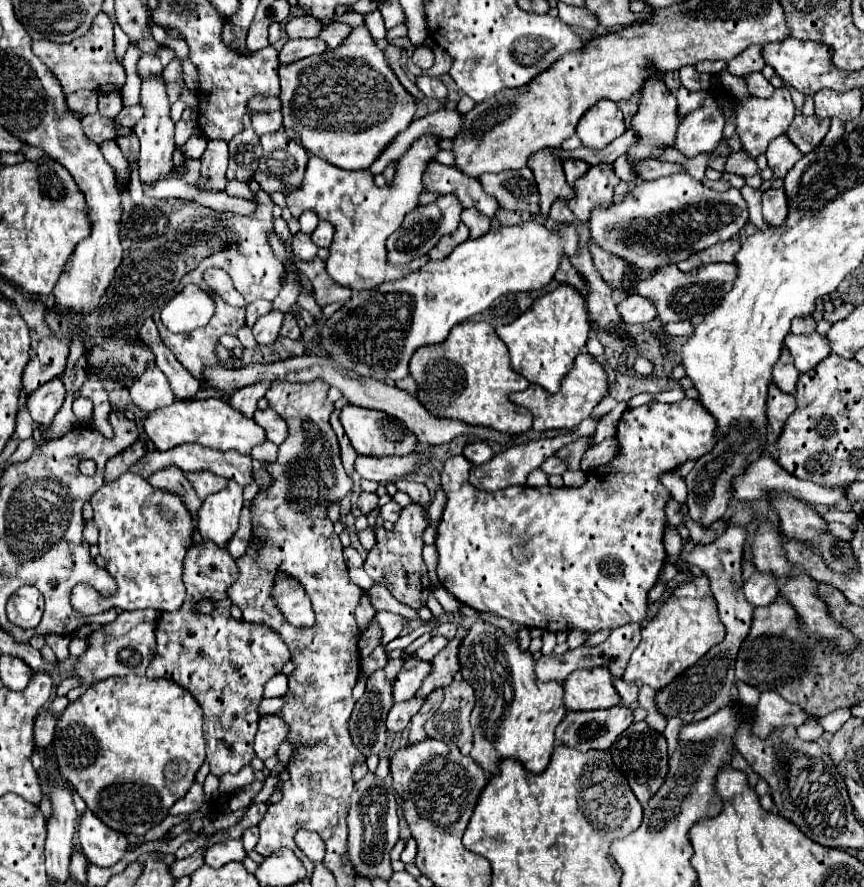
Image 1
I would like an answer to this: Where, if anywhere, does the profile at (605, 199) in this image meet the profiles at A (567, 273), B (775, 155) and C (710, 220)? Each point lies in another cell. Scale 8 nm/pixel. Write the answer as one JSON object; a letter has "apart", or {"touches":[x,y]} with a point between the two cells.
{"A":"apart","B":"apart","C":{"touches":[595,208]}}

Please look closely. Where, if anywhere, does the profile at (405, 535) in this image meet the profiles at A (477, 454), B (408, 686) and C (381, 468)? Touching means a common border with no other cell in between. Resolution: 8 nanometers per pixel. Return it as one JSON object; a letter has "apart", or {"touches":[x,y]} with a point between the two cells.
{"A":"apart","B":"apart","C":"apart"}

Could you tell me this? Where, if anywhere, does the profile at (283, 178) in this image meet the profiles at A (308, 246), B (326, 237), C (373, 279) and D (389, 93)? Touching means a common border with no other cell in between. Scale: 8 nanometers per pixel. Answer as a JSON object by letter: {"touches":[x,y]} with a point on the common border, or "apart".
{"A":"apart","B":"apart","C":{"touches":[303,177]},"D":{"touches":[304,148]}}

